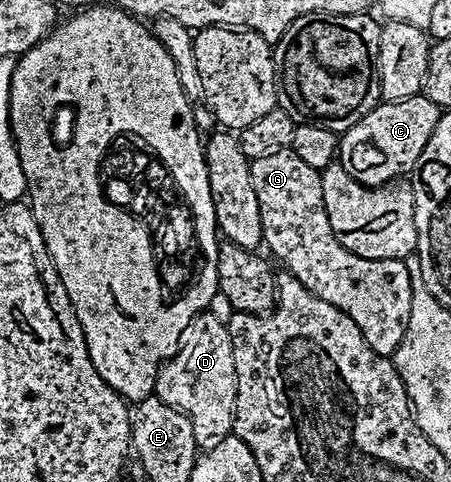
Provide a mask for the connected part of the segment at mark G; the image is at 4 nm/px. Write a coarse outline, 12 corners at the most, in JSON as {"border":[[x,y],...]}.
{"border":[[249,165],[263,243],[377,355],[401,346],[413,278],[335,237],[321,172]]}

